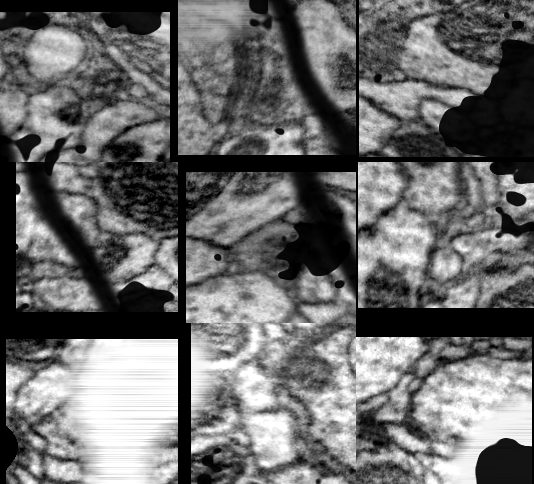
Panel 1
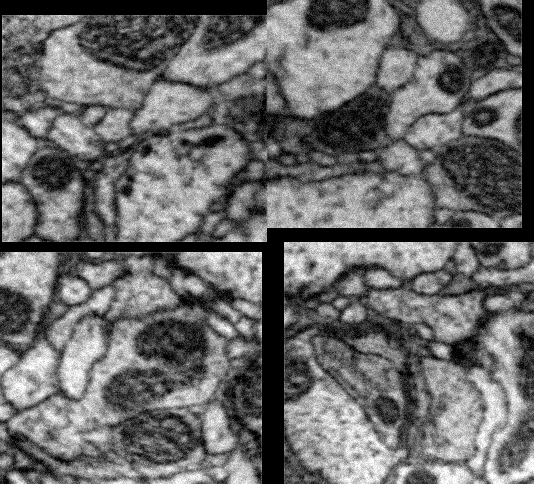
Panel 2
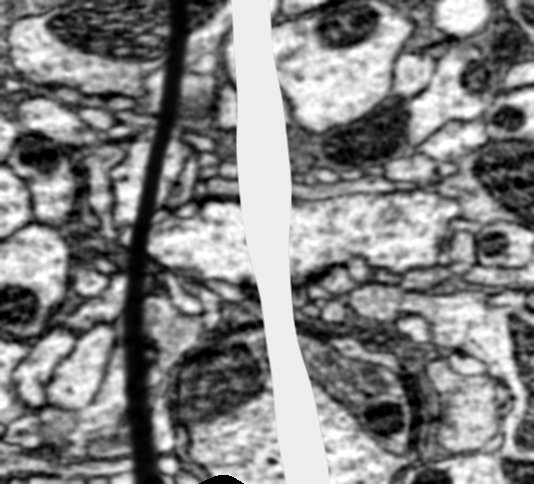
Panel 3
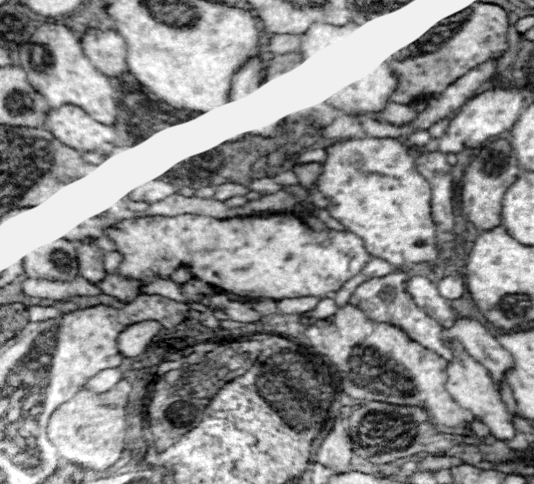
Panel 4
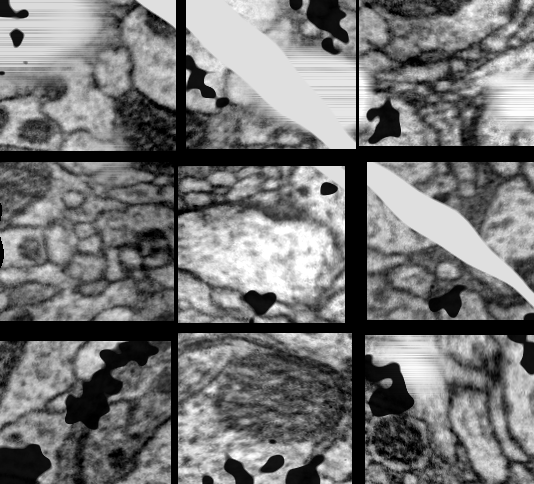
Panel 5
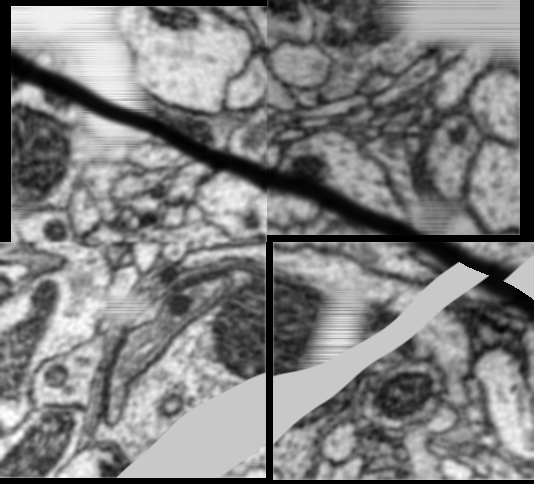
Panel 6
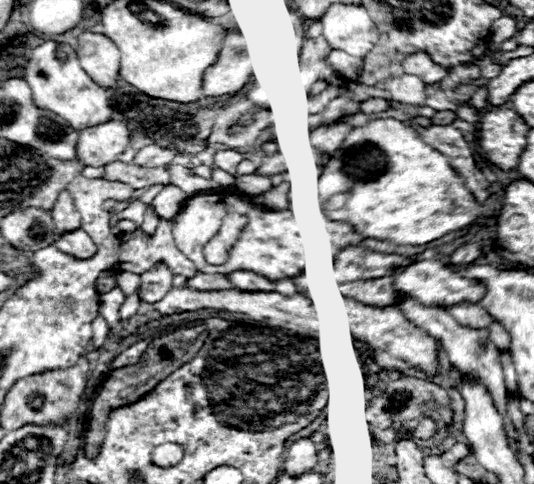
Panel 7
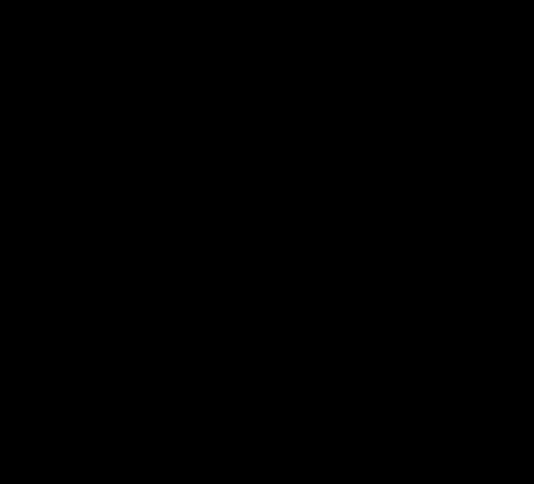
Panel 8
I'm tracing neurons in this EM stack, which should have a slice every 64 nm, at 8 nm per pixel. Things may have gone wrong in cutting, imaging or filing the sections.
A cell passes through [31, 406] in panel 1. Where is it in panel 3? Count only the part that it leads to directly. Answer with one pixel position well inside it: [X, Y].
[36, 373]

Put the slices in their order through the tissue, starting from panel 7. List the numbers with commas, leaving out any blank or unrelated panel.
7, 6, 5, 4, 3, 2, 1

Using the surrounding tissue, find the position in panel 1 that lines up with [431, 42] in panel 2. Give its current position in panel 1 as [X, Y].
[45, 74]

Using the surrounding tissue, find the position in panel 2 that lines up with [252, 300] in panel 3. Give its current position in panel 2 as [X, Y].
[293, 304]

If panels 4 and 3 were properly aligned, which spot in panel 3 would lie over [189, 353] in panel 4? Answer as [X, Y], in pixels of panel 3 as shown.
[361, 347]

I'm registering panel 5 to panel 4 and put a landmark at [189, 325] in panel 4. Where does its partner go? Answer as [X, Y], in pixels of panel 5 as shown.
[157, 314]

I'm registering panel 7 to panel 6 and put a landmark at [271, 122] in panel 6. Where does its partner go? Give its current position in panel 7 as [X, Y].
[324, 105]

